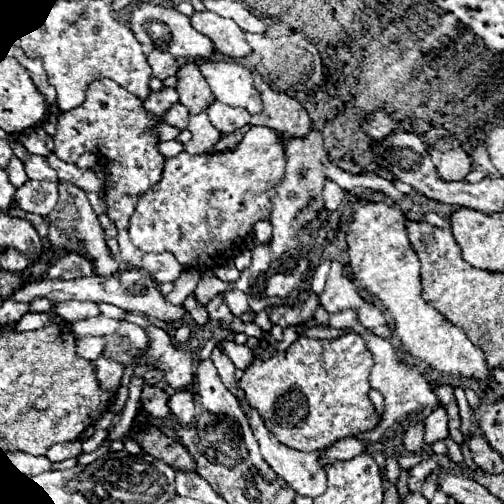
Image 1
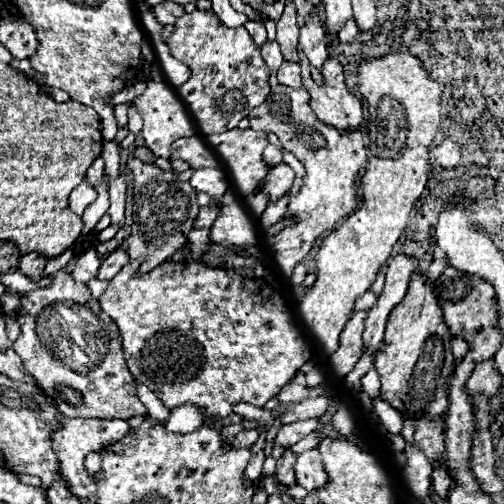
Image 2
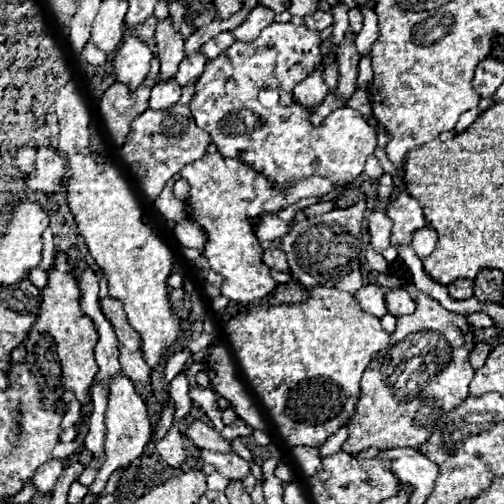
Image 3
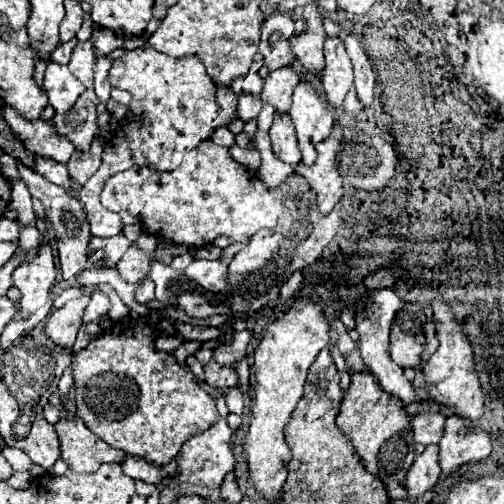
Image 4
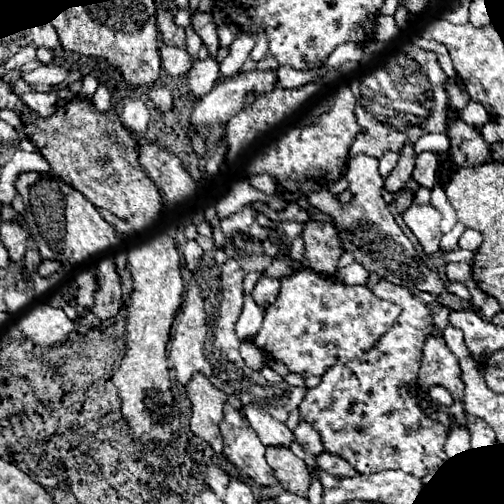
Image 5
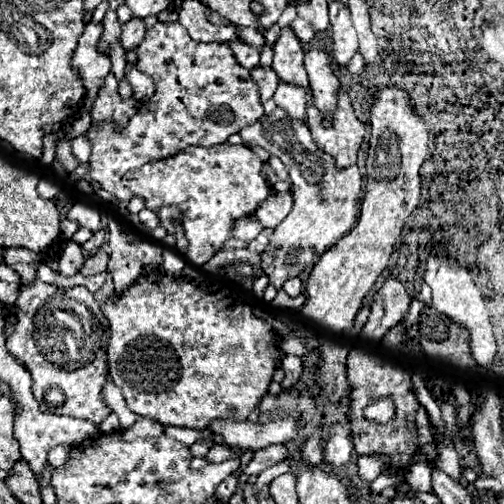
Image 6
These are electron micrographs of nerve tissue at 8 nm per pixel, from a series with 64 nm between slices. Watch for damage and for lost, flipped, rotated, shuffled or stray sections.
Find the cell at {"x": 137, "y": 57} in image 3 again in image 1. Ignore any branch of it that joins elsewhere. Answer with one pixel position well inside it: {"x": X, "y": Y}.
{"x": 232, "y": 82}

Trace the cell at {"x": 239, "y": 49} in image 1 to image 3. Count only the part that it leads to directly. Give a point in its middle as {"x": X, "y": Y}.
{"x": 108, "y": 26}

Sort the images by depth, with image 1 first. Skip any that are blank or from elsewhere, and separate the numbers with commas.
1, 4, 5, 6, 2, 3

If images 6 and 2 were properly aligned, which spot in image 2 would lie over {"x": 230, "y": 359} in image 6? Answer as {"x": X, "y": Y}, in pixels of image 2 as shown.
{"x": 257, "y": 348}

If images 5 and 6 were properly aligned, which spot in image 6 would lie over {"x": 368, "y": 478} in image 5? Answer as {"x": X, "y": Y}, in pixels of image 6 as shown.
{"x": 220, "y": 36}

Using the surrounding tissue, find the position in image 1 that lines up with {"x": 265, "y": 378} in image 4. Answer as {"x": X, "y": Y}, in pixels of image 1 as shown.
{"x": 382, "y": 279}

